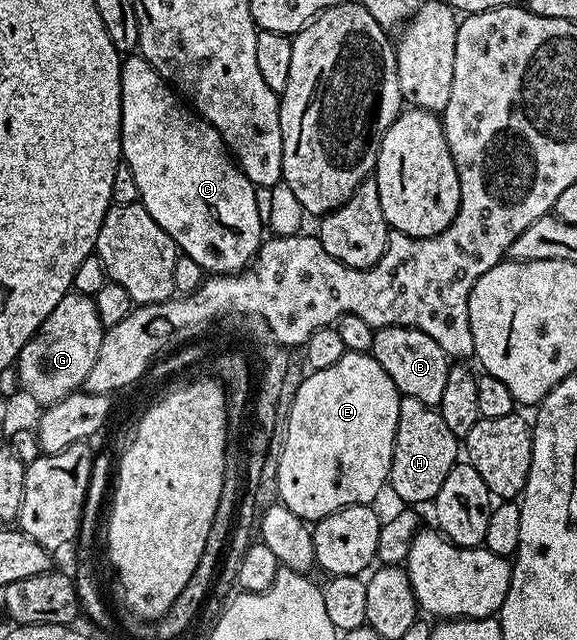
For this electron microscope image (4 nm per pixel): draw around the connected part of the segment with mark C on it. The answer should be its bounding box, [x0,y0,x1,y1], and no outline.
[122,52,264,275]

